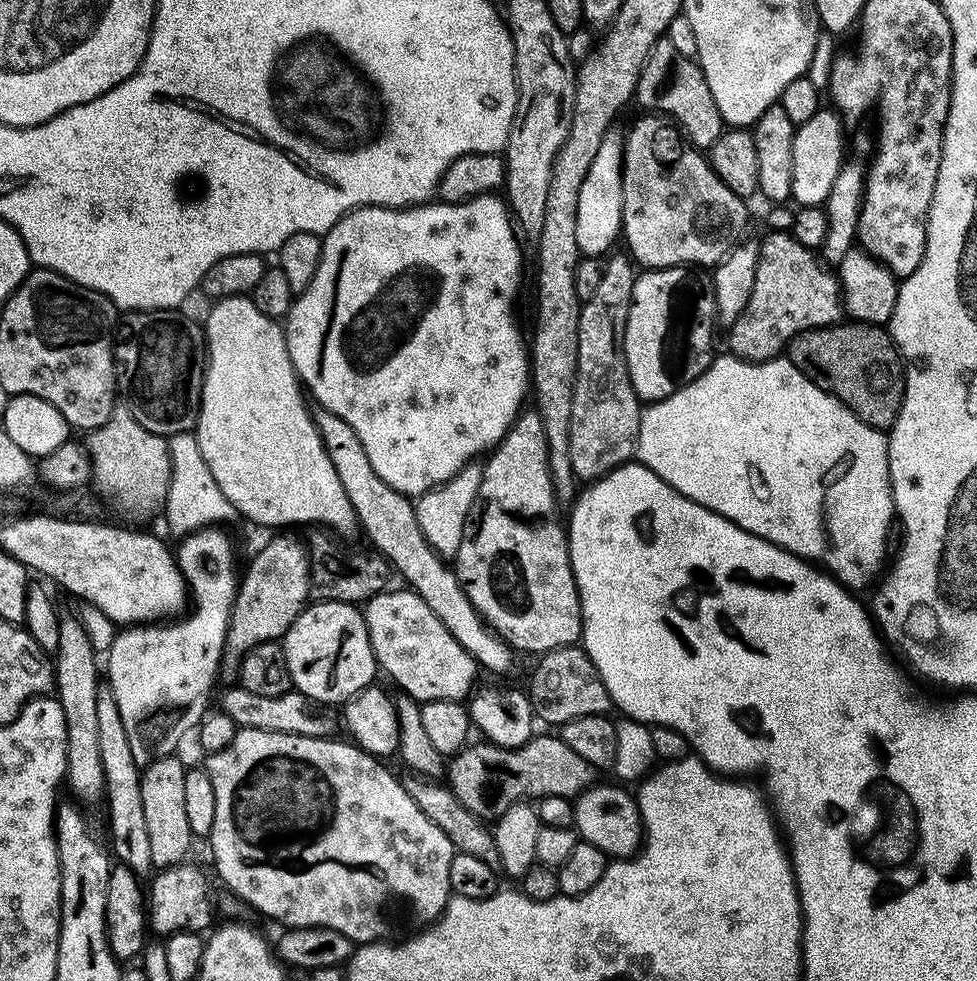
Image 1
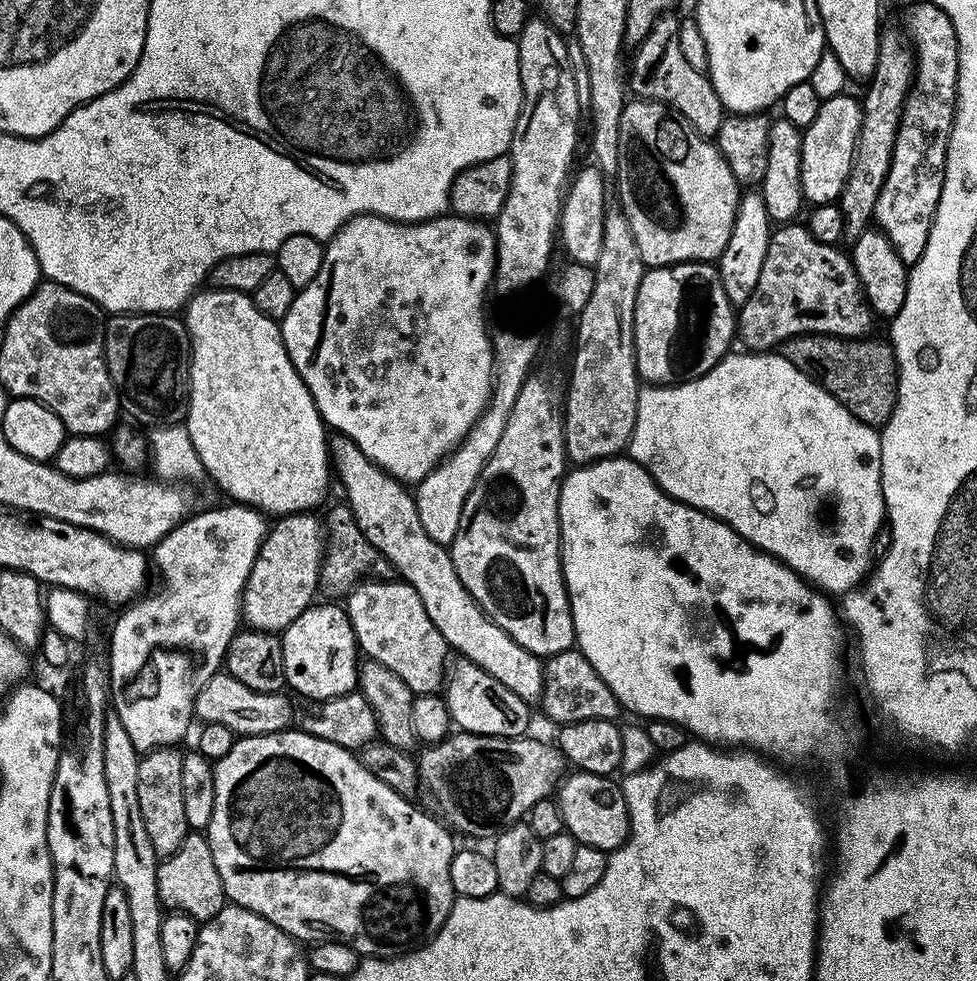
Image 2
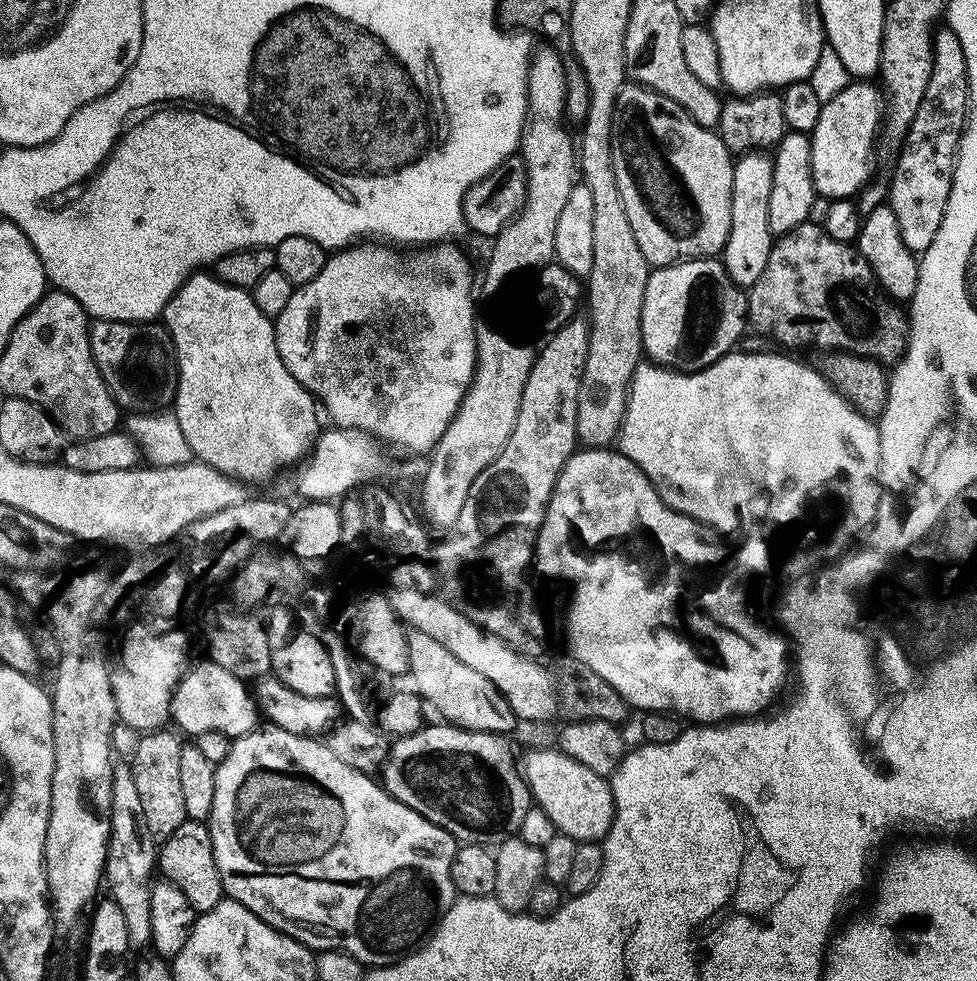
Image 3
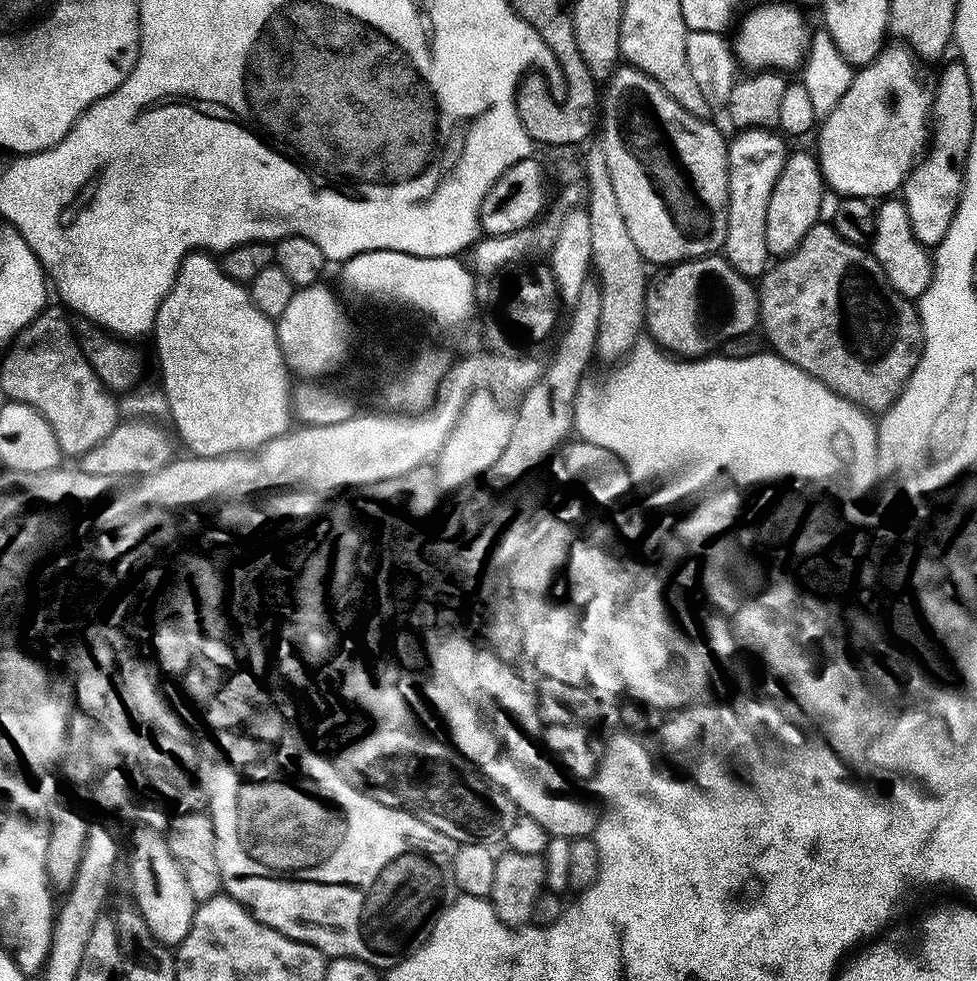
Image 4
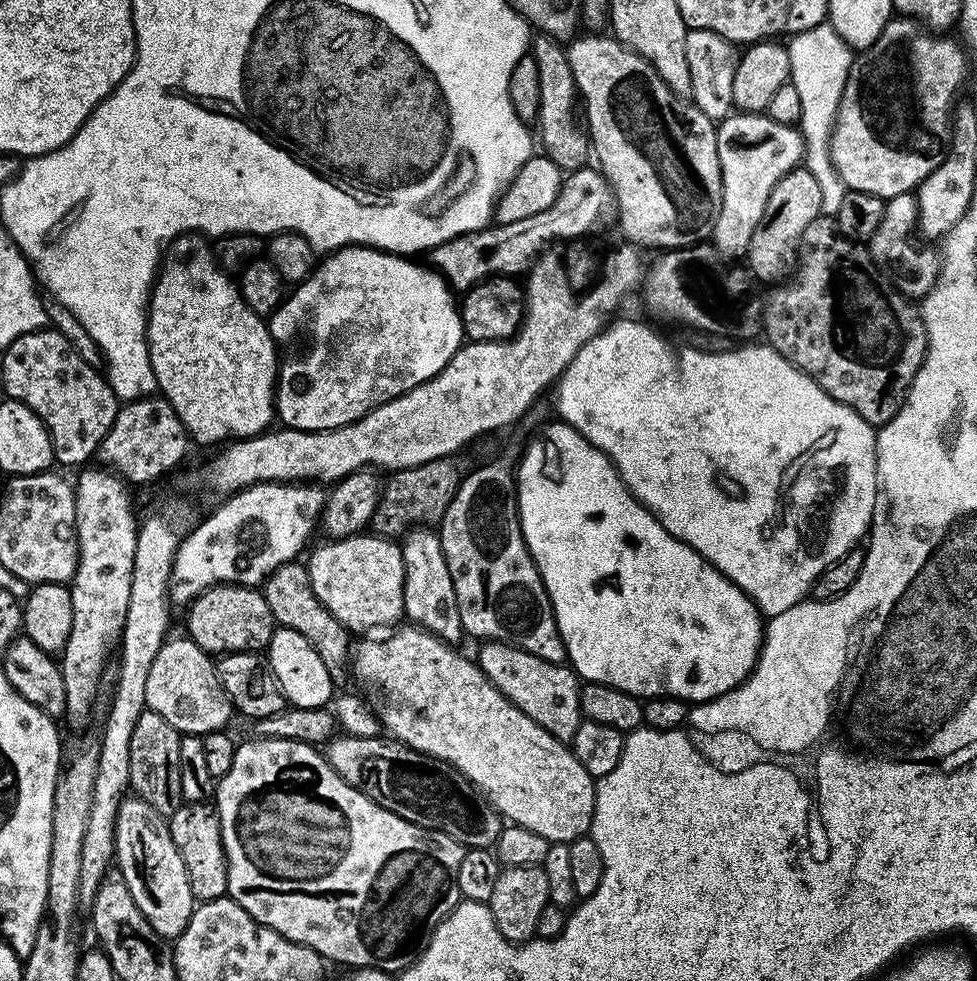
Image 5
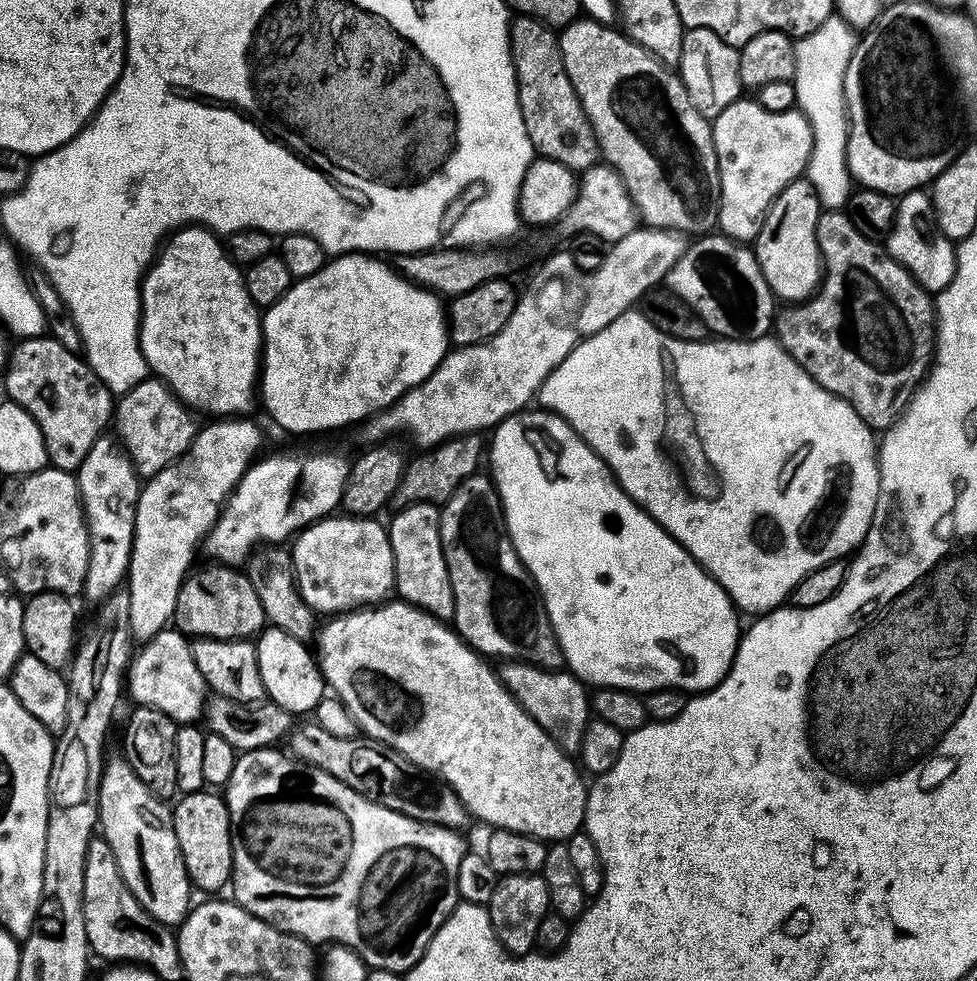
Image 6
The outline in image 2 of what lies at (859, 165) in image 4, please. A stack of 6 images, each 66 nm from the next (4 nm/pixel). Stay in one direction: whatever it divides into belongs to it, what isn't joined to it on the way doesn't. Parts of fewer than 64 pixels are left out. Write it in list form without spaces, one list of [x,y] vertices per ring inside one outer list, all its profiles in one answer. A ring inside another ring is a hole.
[[[839,94],[821,99],[820,109],[814,122],[803,129],[802,138],[802,194],[809,205],[831,204],[839,201],[840,191],[844,188],[850,174],[852,159],[856,153],[856,139],[860,133],[860,123],[864,117],[862,104],[847,94]]]

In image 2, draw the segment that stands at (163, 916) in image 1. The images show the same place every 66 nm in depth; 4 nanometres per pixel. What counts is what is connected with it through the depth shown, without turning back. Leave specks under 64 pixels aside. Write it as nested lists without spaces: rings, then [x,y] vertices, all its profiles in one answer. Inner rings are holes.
[[[190,832],[183,840],[182,846],[170,856],[165,857],[157,863],[156,877],[158,878],[158,892],[161,905],[168,910],[184,913],[193,918],[197,923],[204,923],[215,914],[221,912],[226,906],[227,896],[221,882],[221,875],[218,874],[214,865],[213,852],[210,850],[207,837],[200,832]]]

